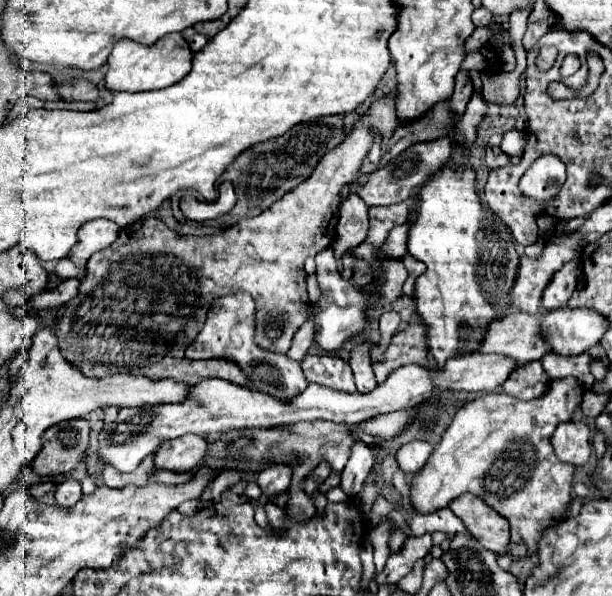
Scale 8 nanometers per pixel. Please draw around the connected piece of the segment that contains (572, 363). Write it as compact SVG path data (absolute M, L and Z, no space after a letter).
M545 353L545 357L541 359L543 369L547 371L547 375L551 379L563 379L563 377L577 377L581 381L581 385L585 385L585 389L591 389L593 385L593 375L589 371L589 363L591 363L591 355L589 353L581 353L581 355L569 355L569 357L561 357L557 353Z

